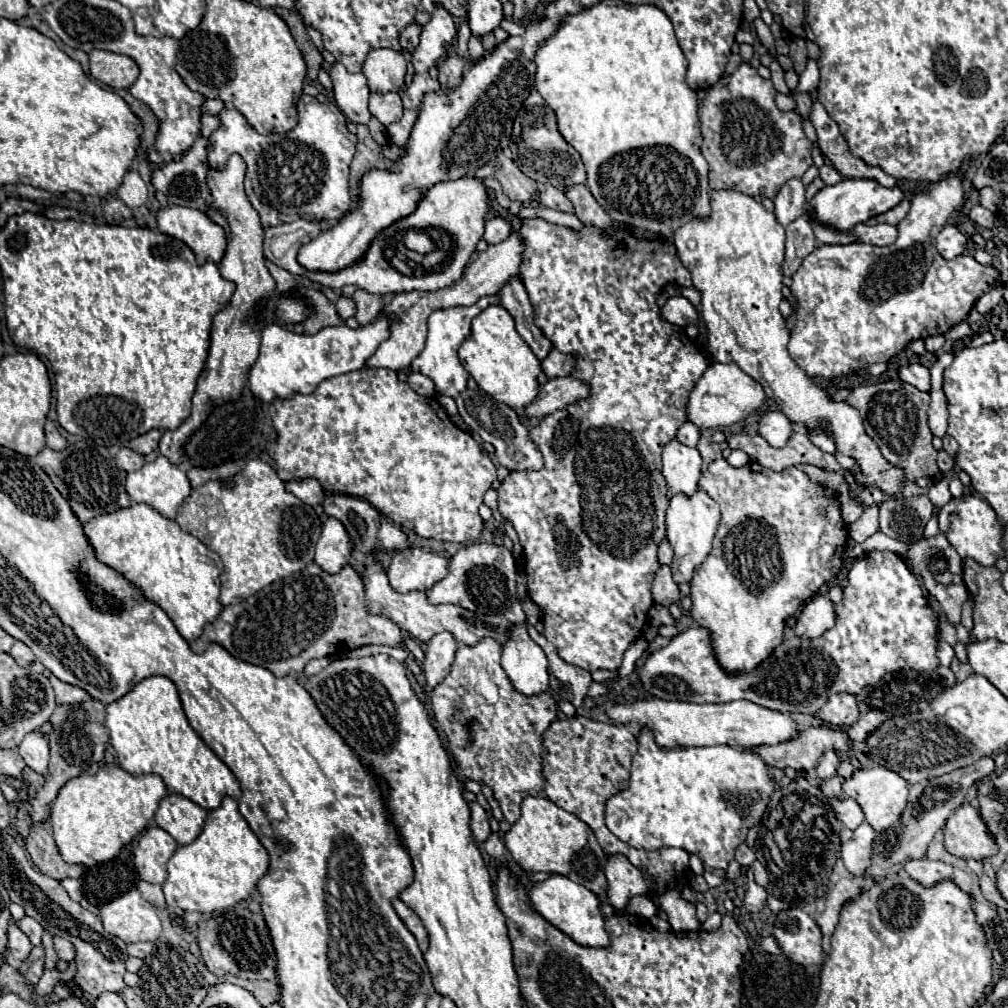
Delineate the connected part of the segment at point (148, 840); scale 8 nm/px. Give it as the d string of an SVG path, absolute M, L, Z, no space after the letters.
M151 827L147 829L135 849L133 863L137 867L137 873L143 881L149 883L159 883L167 879L167 861L177 849L177 843L173 847L173 837L161 829L161 827Z

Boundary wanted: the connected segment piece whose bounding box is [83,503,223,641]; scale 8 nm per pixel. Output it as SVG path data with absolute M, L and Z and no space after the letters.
M135 503L127 509L93 517L93 521L83 523L83 533L95 557L121 573L131 585L137 585L145 599L159 605L187 641L197 639L203 633L203 625L221 613L221 559L197 537L181 531L173 519L163 517L153 507Z

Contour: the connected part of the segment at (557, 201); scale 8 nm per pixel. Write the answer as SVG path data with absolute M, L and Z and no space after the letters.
M547 185L547 189L539 195L539 201L545 205L545 207L551 207L551 209L557 209L557 211L565 211L565 213L573 213L573 205L571 201L565 197L565 193L553 185Z

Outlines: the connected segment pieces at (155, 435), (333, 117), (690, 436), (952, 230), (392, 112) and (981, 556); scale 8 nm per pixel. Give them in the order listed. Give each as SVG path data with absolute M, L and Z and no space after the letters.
M151 429L151 431L147 431L145 435L141 435L141 437L137 437L137 439L133 439L129 445L133 445L133 449L137 449L137 453L151 453L153 449L157 449L157 445L159 445L159 439L161 439L161 429Z
M301 95L299 101L297 101L297 111L299 111L299 123L297 123L297 127L295 127L293 131L283 133L283 135L261 135L261 133L257 133L257 131L247 123L247 119L245 119L237 109L233 109L233 107L225 107L225 109L219 113L221 125L219 125L219 127L209 135L209 139L207 139L207 161L209 161L209 167L219 169L219 167L215 167L215 153L229 153L229 155L231 155L231 153L239 153L239 155L245 159L245 163L247 163L247 177L249 177L251 183L253 183L255 195L257 195L265 205L273 207L277 213L283 213L283 215L287 215L287 217L297 215L297 217L305 217L307 221L313 221L313 219L335 221L335 219L339 219L341 215L345 215L345 213L351 209L351 195L349 195L349 163L351 163L351 159L353 159L353 155L355 155L357 137L355 137L353 133L347 131L347 119L345 119L345 115L341 113L341 109L339 109L335 103L327 103L327 105L323 105L323 103L319 103L315 97Z
M687 421L679 431L677 431L677 439L683 443L683 445L697 445L697 441L699 441L699 437L701 437L701 429L695 425L695 423L691 423L691 421Z
M945 225L937 235L937 249L945 259L953 259L967 249L967 237L957 225Z
M371 93L369 111L375 115L383 125L389 125L393 121L399 121L403 115L401 97L397 93Z
M963 493L943 505L939 513L939 529L947 535L949 543L961 557L971 557L979 565L995 565L995 561L1003 557L1003 525L999 523L993 507L977 495Z

